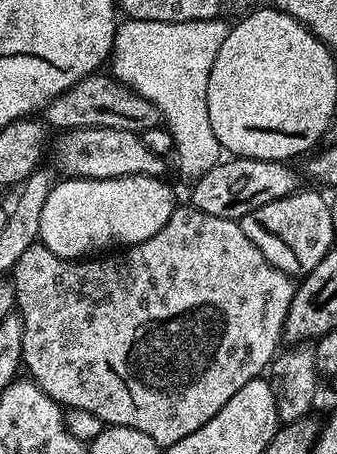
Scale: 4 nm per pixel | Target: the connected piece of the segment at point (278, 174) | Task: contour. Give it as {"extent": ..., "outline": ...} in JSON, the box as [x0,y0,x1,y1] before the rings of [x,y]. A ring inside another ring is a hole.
{"extent":[191,157,301,221],"outline":[[[253,157],[221,159],[191,182],[191,208],[206,215],[218,215],[218,219],[239,221],[250,215],[250,211],[258,211],[258,207],[266,207],[266,203],[274,203],[274,199],[282,199],[301,188],[300,177],[290,166],[283,161],[263,161]]]}

